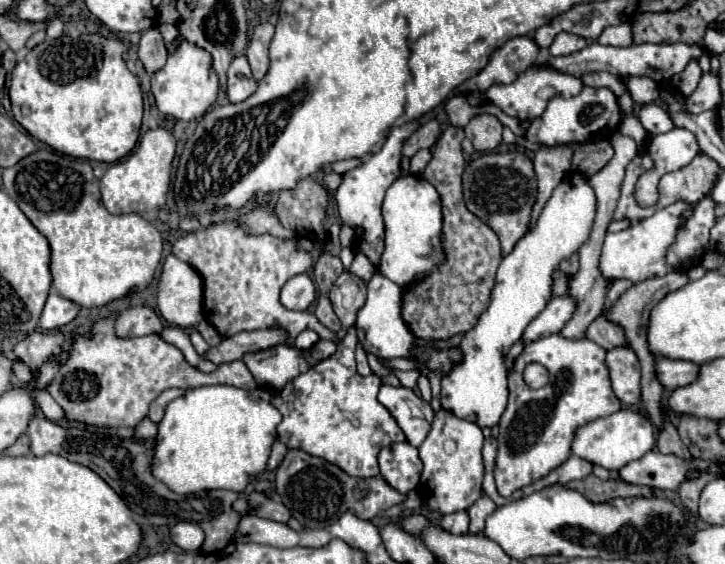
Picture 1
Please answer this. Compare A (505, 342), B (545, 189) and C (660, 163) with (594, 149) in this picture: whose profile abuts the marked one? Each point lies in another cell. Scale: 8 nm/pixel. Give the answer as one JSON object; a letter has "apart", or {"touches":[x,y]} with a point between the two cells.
{"A":{"touches":[579,172]},"B":{"touches":[570,161]},"C":"apart"}

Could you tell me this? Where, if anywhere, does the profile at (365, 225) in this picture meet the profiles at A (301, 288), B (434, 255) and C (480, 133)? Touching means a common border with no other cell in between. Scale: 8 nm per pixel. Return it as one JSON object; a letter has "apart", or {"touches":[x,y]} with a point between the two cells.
{"A":"apart","B":{"touches":[382,217]},"C":"apart"}

